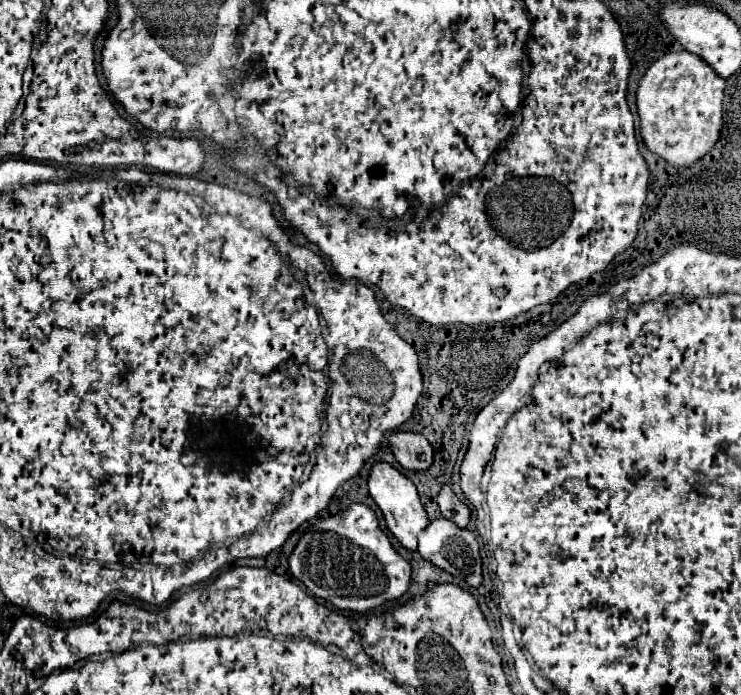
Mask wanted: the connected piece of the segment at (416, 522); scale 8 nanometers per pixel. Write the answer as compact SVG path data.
M380 461L370 471L368 487L370 487L372 499L376 501L376 505L380 507L380 511L384 515L388 531L402 543L402 547L406 547L408 551L416 551L416 547L418 547L416 535L420 531L424 531L430 521L428 521L428 515L426 515L422 503L420 503L420 497L418 497L414 483L406 475L402 475L398 469L394 469L392 465Z

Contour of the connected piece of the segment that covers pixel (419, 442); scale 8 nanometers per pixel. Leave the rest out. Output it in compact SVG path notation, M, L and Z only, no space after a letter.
M394 433L390 437L390 447L396 461L410 471L426 471L432 465L434 449L426 437L418 433Z

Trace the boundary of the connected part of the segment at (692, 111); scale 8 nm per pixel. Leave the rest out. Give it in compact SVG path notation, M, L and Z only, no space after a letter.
M688 51L668 53L652 63L638 87L640 137L644 145L674 167L690 167L720 139L724 79Z

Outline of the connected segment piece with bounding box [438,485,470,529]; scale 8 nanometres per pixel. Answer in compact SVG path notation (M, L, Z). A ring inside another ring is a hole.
M444 485L440 495L438 495L438 505L442 511L442 517L454 521L460 529L464 529L470 521L470 511L468 507L456 497L456 493L450 489L450 485Z

